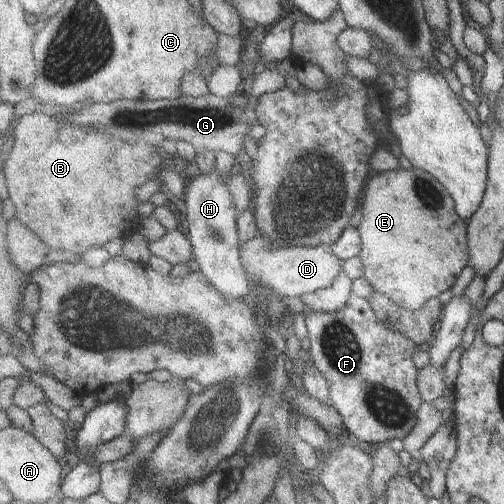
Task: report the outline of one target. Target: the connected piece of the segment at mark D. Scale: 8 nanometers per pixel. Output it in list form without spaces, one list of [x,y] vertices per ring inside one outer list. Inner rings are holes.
[[[257,235],[240,245],[242,263],[256,287],[267,287],[284,299],[329,288],[343,270],[343,262],[335,253],[321,247],[275,247],[267,237]]]

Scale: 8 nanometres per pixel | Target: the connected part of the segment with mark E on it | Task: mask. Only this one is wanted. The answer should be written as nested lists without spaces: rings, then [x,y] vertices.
[[[414,167],[411,170],[400,168],[398,171],[383,171],[382,173],[373,172],[367,179],[360,204],[359,211],[362,214],[362,220],[357,226],[357,230],[360,232],[362,240],[362,251],[359,257],[364,265],[363,276],[375,290],[382,292],[385,296],[388,296],[403,308],[409,309],[410,311],[421,310],[428,300],[438,297],[439,295],[442,295],[443,292],[448,291],[453,284],[457,282],[457,278],[461,276],[461,272],[465,270],[465,266],[470,264],[468,227],[465,227],[465,222],[463,222],[461,216],[457,214],[455,201],[449,192],[447,192],[445,185],[441,184],[441,181],[437,180],[436,176],[429,174],[427,171]]]

